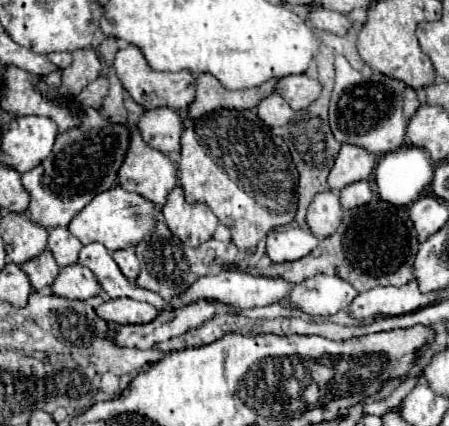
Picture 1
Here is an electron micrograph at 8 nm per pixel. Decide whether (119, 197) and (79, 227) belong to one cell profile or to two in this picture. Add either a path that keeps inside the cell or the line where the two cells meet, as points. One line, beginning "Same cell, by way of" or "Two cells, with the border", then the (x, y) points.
Same cell, by way of (119, 198), (101, 209), (92, 222)

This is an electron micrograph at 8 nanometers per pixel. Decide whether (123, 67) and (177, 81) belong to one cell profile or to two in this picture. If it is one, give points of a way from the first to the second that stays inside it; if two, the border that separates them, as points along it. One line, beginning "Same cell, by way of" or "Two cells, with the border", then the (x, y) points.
Same cell, by way of (148, 78)

